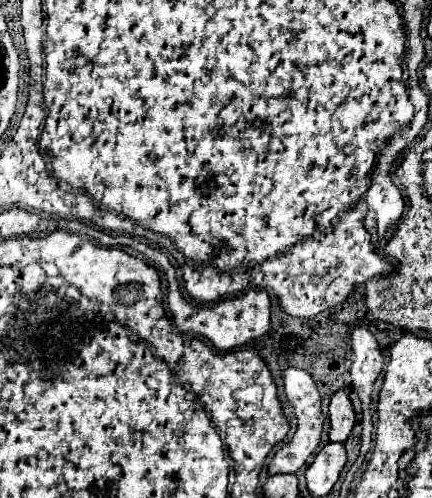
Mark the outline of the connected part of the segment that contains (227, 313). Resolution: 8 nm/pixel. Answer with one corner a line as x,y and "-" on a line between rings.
144,243
134,245
134,251
138,255
142,255
144,259
152,261
166,275
168,307
170,307
170,311
174,315
174,323
176,323
178,331
192,333
192,335
202,335
202,337
210,339
216,349
230,351
230,349
240,347
240,345
244,345
244,343
248,343
252,339
262,337
270,329
270,297
268,297
266,291
250,289
250,291
246,291
246,293
242,293
238,297
228,297
228,299
222,299
222,301
218,301
214,305
206,305
206,307
197,306
193,308
193,313
189,316
189,310
188,308
186,310
185,307
189,302
182,296
175,268
168,261
168,257
164,253
160,253
160,251
144,245

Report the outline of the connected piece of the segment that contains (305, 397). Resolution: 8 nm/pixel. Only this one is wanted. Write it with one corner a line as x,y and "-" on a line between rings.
288,367
284,371
284,387
286,387
286,399
294,405
294,411
298,417
298,429
296,429
294,437
282,449
278,449
274,453
274,457
270,459
270,465
268,465
270,475
296,473
306,463
306,459
314,453
314,449
318,447
320,435
322,435
322,425
324,425
324,413
320,409
320,393
318,393
314,379
306,371

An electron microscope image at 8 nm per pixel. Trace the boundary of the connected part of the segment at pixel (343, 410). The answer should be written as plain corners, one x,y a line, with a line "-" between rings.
338,389
330,401
330,441
346,441
356,421
352,401
344,389

